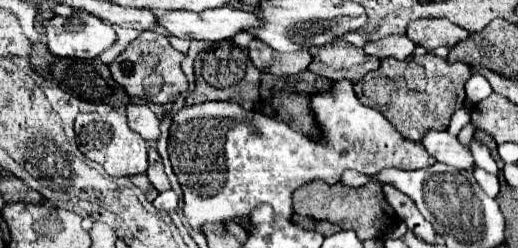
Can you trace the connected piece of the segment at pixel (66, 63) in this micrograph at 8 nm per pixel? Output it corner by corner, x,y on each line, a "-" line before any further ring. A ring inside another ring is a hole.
37,42
37,44
33,44
33,50
29,54
29,62
31,62
33,70
41,78
55,82
57,86
61,86
63,90
67,90
69,94
73,94
77,98
83,98
83,100
89,100
89,102
103,102
103,104
109,104
113,108
125,108
129,104
127,92
111,78
109,66
103,64
99,58
95,58
95,60
57,58
57,56
49,54
49,50
45,48
45,44

